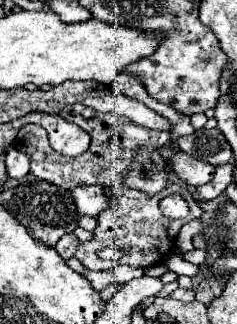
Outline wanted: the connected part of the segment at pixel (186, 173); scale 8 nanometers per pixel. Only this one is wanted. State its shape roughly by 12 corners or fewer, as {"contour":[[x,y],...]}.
{"contour":[[164,151],[186,185],[212,181],[214,167],[174,151]]}

